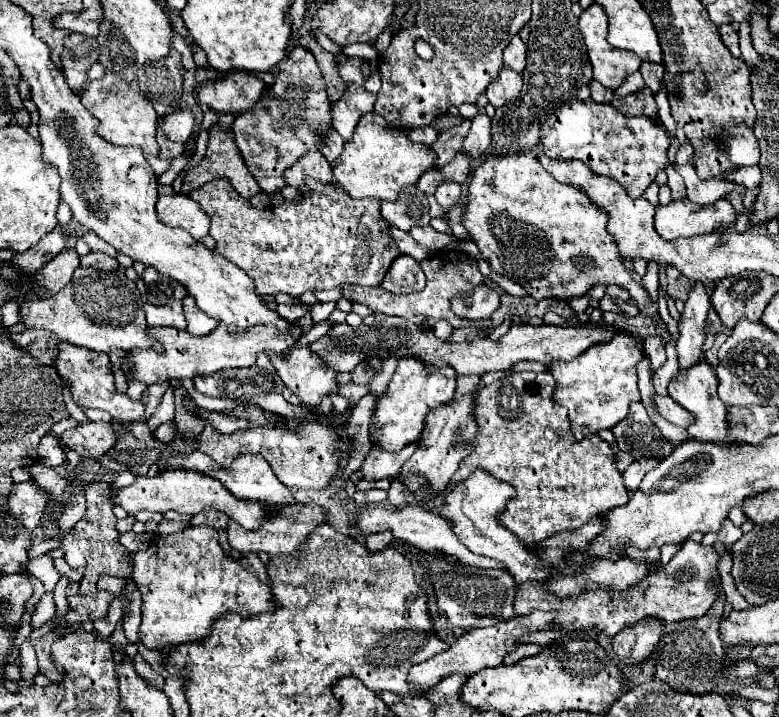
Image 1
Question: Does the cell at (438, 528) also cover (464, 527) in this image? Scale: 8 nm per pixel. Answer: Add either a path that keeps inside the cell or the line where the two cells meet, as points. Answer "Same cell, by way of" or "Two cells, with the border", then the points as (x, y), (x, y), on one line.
Two cells, with the border (434, 511), (437, 515), (451, 521), (455, 535), (469, 551), (501, 561), (501, 563), (505, 564), (506, 570)

